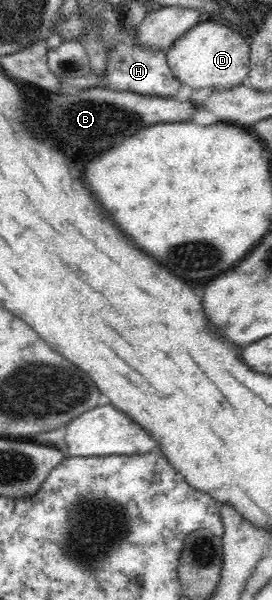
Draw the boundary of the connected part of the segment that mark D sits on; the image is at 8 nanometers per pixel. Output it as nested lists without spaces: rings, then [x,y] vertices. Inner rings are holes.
[[[203,19],[166,50],[167,62],[175,78],[193,88],[193,91],[201,88],[233,88],[247,82],[250,39],[225,24]]]

